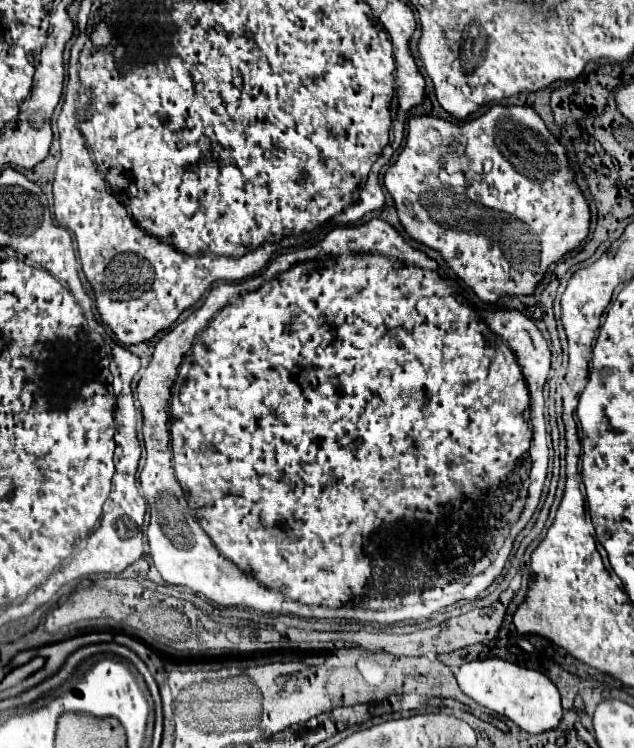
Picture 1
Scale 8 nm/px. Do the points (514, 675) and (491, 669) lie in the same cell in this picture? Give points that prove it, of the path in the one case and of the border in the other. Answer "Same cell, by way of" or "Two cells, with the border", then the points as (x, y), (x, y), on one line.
Same cell, by way of (491, 664)

